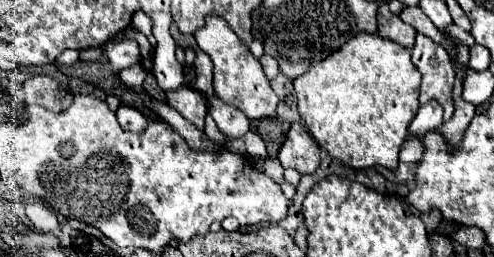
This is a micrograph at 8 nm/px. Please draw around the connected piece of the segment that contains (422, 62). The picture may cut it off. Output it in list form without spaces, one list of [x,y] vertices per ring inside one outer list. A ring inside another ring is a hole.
[[[417,34],[417,42],[411,54],[413,54],[413,64],[423,74],[419,102],[425,104],[437,98],[437,102],[441,102],[445,110],[443,120],[449,120],[453,114],[451,90],[455,84],[455,68],[451,64],[449,52],[441,44],[433,42],[431,38]]]

